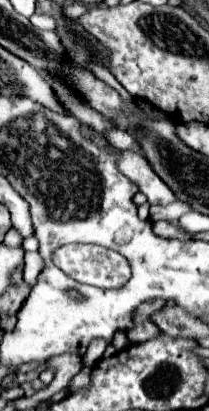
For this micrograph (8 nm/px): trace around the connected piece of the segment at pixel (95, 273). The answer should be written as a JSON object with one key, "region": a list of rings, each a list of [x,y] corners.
{"region":[[[92,244],[58,248],[54,252],[54,264],[74,280],[98,288],[122,288],[130,278],[130,266],[122,254]]]}

